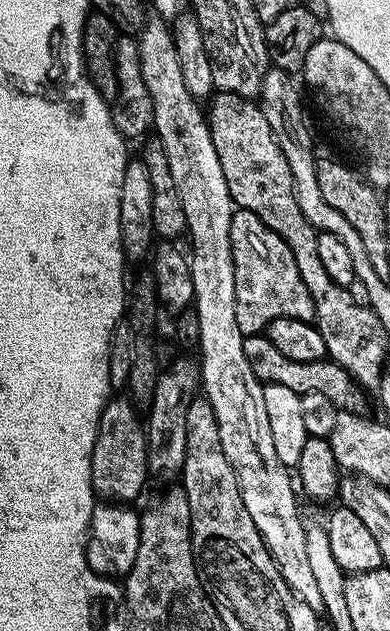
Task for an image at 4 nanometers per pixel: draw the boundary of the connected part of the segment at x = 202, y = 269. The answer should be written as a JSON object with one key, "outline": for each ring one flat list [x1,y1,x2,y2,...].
{"outline":[[149,18,140,31,138,42,142,77,146,81,146,89,150,89,150,101,154,101,154,135,162,141,162,149,166,149,170,177,174,177,182,210,186,213,186,235,192,238,188,264,194,281,192,302,201,330,198,362,202,395,214,409,218,437,222,437,222,453,226,453,226,461,230,461,236,474,242,505,246,505,250,521,254,521,264,546,282,573,282,581,286,581,288,588,298,599,310,605,312,611,320,613,324,611,324,602,306,554,306,523,300,520,300,507,296,504,298,491,289,467,282,465,278,452,274,450,270,420,266,418,264,384,254,369,250,369,250,361,246,361,244,335,238,329,236,278,230,245,234,204,230,189,226,189,226,176,222,174,222,164,218,161,201,104,192,96,190,89,186,89,173,30,165,20]]}

